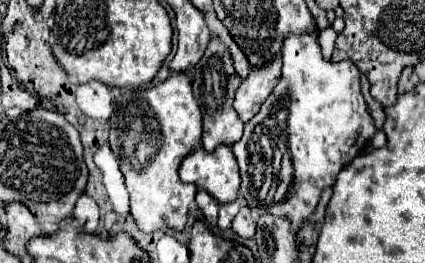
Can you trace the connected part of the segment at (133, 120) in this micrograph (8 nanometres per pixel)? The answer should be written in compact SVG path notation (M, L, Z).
M170 73L160 85L126 89L116 101L108 125L110 147L124 175L130 193L130 213L140 231L182 231L188 219L188 205L196 195L196 185L182 183L178 167L200 145L202 137L202 113L192 95L190 75Z

